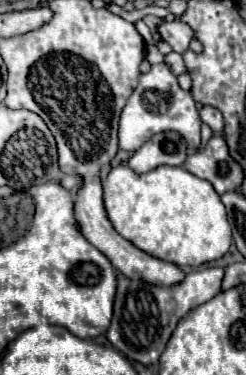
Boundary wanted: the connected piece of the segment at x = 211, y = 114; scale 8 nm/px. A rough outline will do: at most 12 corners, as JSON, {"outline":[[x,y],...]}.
{"outline":[[206,105],[200,117],[214,133],[222,133],[224,117],[216,107]]}

